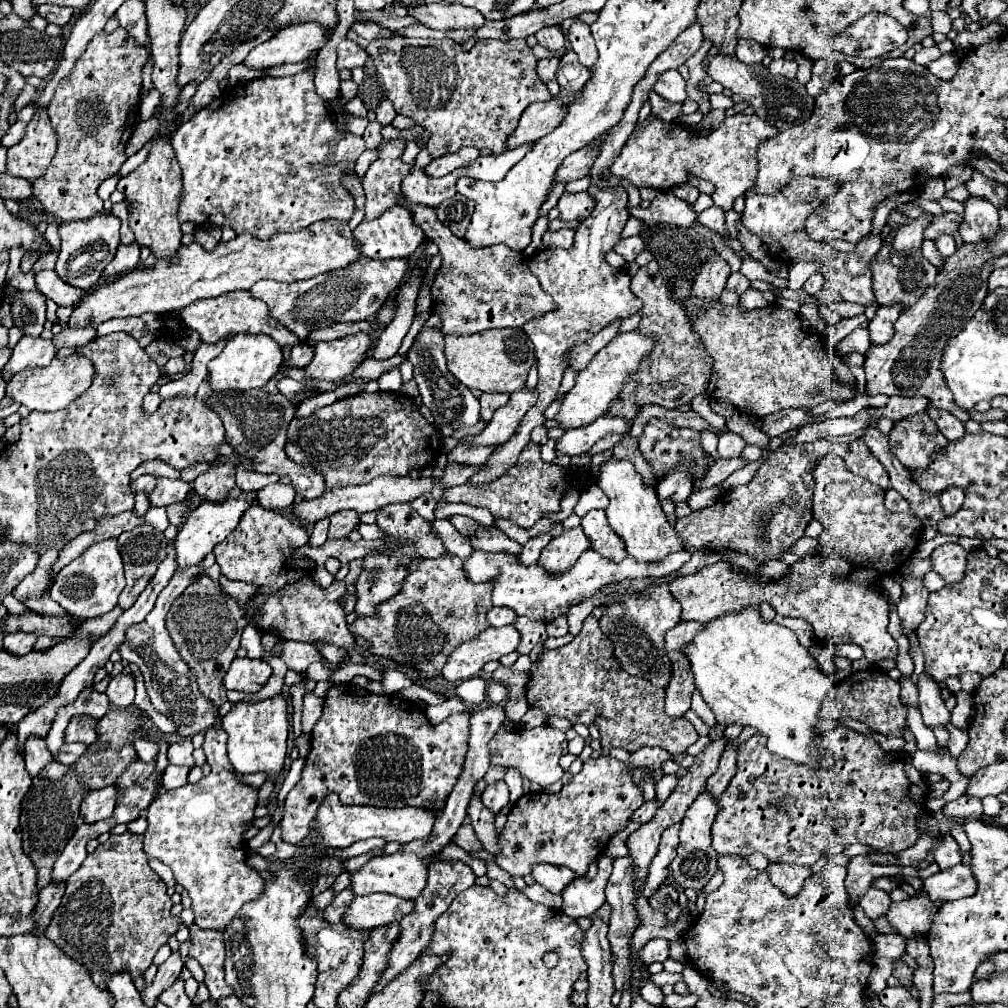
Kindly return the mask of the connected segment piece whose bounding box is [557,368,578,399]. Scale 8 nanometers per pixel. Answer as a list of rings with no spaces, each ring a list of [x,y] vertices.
[[[568,368],[564,372],[563,379],[559,388],[559,393],[557,394],[557,399],[560,399],[564,394],[573,388],[577,375],[578,373],[571,368]]]

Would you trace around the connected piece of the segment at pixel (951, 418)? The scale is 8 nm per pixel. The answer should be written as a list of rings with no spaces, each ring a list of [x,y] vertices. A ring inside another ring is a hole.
[[[929,409],[929,417],[933,417],[933,421],[937,423],[937,427],[941,429],[941,433],[949,439],[949,441],[959,441],[961,437],[965,437],[965,425],[949,411],[943,409]]]

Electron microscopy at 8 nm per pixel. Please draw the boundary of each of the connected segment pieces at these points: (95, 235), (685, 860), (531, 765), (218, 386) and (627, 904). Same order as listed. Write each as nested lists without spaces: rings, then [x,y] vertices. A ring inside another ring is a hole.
[[[99,213],[99,215],[93,215],[91,219],[61,223],[59,227],[61,253],[55,267],[59,277],[73,287],[79,287],[85,291],[91,289],[101,279],[103,269],[115,257],[115,251],[119,247],[119,227],[121,227],[121,221],[113,213]]]
[[[701,793],[683,817],[681,831],[679,831],[677,857],[671,861],[673,879],[677,881],[681,889],[701,891],[711,881],[711,877],[717,873],[717,853],[711,847],[711,825],[715,821],[715,813],[717,813],[717,801],[709,799],[707,793]]]
[[[541,725],[535,729],[523,729],[523,727],[515,727],[511,731],[505,731],[505,727],[501,727],[495,737],[489,743],[491,749],[491,765],[505,765],[505,767],[517,767],[521,771],[523,777],[539,783],[541,787],[553,785],[555,781],[559,781],[563,777],[563,767],[559,765],[561,759],[561,747],[559,743],[565,741],[565,733],[557,731],[549,725]]]
[[[235,335],[227,341],[219,357],[209,361],[209,387],[213,391],[245,391],[263,387],[283,361],[281,347],[269,335]]]
[[[629,857],[617,859],[613,865],[613,873],[609,877],[605,887],[606,902],[612,907],[609,922],[609,943],[615,955],[615,963],[613,963],[613,981],[615,981],[615,989],[623,991],[623,983],[627,977],[631,977],[631,957],[629,957],[629,939],[633,935],[633,929],[637,927],[637,917],[635,917],[635,893],[633,893],[633,863]]]

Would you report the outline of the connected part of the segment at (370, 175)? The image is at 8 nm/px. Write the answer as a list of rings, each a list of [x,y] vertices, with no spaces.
[[[393,139],[379,145],[379,157],[371,163],[363,177],[365,189],[365,221],[381,217],[401,199],[401,181],[411,171],[411,165],[401,161],[405,141]]]

